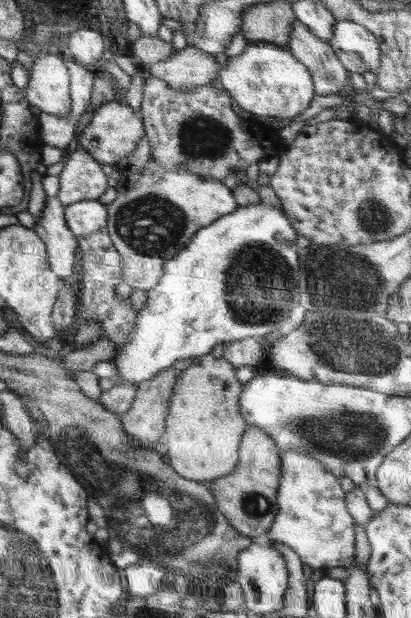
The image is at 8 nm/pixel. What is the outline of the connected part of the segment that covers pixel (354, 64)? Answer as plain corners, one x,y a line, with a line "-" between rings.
339,19
333,26
330,39
337,59
345,69
361,73
371,91
376,86
380,68
380,47
377,38
366,28
351,19

